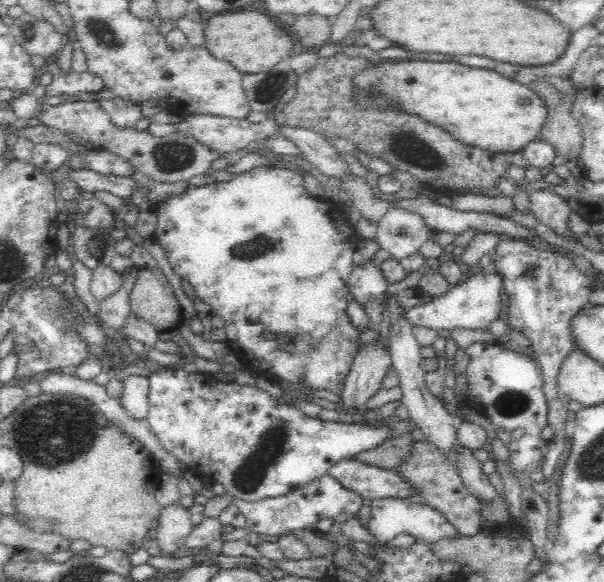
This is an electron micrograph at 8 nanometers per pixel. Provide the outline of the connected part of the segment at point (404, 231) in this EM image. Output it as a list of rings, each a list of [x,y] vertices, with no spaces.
[[[393,203],[375,223],[374,238],[395,259],[419,251],[433,229],[425,222],[423,213]]]

